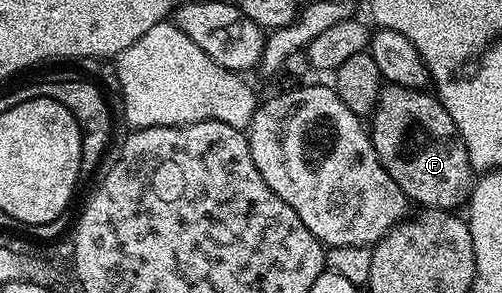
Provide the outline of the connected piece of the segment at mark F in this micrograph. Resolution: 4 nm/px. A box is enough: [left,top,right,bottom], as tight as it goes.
[370,83,473,210]

